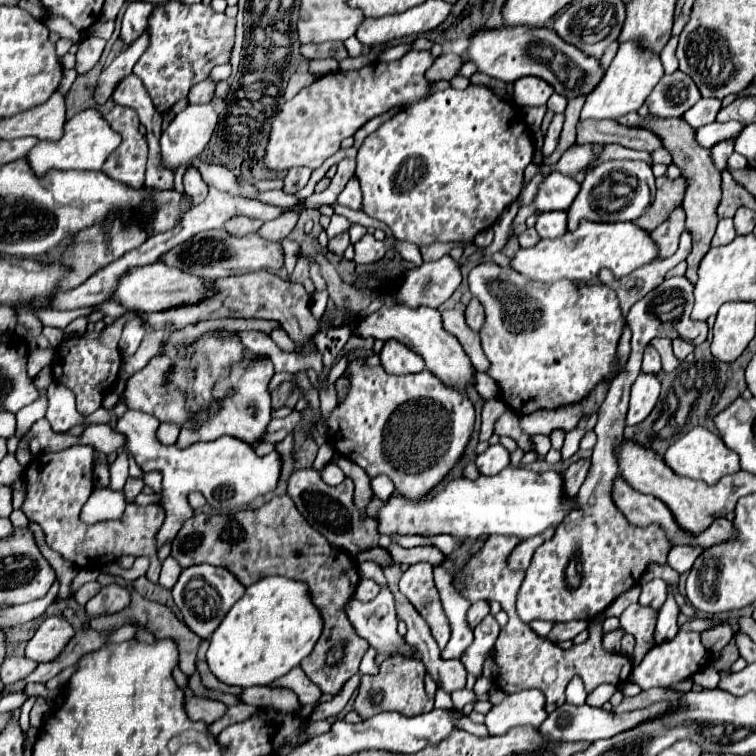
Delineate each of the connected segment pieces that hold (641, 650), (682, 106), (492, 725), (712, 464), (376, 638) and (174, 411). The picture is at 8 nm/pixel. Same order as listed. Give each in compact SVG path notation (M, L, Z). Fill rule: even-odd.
M630 604L622 616L620 616L620 626L628 632L634 634L636 638L636 648L632 652L632 662L640 664L646 652L654 646L654 624L656 624L658 612L652 608L642 608L640 604Z
M678 70L674 74L662 76L652 94L646 98L646 104L650 108L650 114L656 114L660 118L678 118L700 98L702 94L698 92L694 80Z
M522 690L510 694L502 704L486 714L486 726L492 736L504 734L514 726L540 728L546 720L546 698L538 690Z
M692 428L690 432L678 436L674 440L674 444L666 450L664 462L678 476L686 476L686 478L692 478L692 480L704 480L706 484L716 484L722 476L740 470L738 454L730 452L730 448L726 448L722 444L722 438L712 434L708 428Z
M382 586L380 594L366 604L362 604L360 600L352 600L346 608L346 614L358 636L366 638L370 646L380 654L410 658L410 652L414 648L396 630L396 602L388 586Z
M158 354L154 356L142 370L138 370L132 378L128 378L126 382L126 390L124 390L124 398L128 408L132 410L142 410L148 412L152 416L156 416L160 422L174 422L178 426L188 424L191 412L186 409L182 398L178 392L166 392L166 372L172 368L172 358L166 354Z

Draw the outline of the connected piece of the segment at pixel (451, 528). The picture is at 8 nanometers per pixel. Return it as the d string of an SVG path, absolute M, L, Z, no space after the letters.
M508 466L496 476L480 476L478 480L452 480L442 492L432 492L418 502L404 496L390 496L388 504L378 512L378 530L380 534L452 534L456 538L506 534L528 540L548 528L558 528L574 510L578 510L578 498L564 494L560 472L532 472L526 468Z

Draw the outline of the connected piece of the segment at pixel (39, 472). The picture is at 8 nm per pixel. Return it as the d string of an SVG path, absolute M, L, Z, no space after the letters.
M76 444L62 452L44 452L36 456L30 462L30 468L24 470L26 498L22 512L28 516L28 520L34 520L42 526L48 546L78 568L100 570L116 562L114 558L120 558L122 554L150 556L152 564L146 576L148 580L158 582L160 562L156 558L154 534L162 526L160 504L154 502L148 506L138 506L136 502L130 502L120 520L102 520L96 524L80 522L80 508L86 504L92 490L92 452L92 446Z

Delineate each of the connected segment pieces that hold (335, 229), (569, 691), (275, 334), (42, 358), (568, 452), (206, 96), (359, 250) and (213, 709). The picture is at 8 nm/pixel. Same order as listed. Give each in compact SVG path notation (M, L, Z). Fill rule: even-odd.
M334 214L334 216L332 216L332 222L330 222L330 226L326 228L326 232L328 232L328 238L332 238L334 234L340 234L340 232L346 232L346 230L348 230L348 226L350 226L350 222L348 222L344 216L340 216L340 214Z
M574 676L566 688L566 702L570 704L584 704L586 702L586 690L584 690L584 684L582 684L582 678L580 676Z
M281 327L272 330L270 336L281 350L289 353L295 352L294 342Z
M49 347L47 349L36 350L28 356L27 371L31 378L34 378L44 366L51 365L55 352Z
M574 428L574 430L570 430L568 434L566 434L566 440L564 440L564 446L562 446L562 460L566 460L566 458L570 458L576 450L578 450L578 444L580 444L580 438L584 436L584 430L580 430L580 428Z
M202 80L202 82L198 82L194 88L190 88L190 92L188 92L188 100L190 100L190 104L208 104L210 100L212 100L212 96L214 96L214 86L216 86L216 82L212 82L212 80Z
M364 234L356 244L354 244L354 258L360 264L368 264L368 262L378 262L382 260L386 246L382 242L378 242L372 234Z
M186 696L186 712L192 720L204 720L212 724L214 720L222 718L226 714L226 704L220 700L210 700L210 698L196 698L196 696Z

